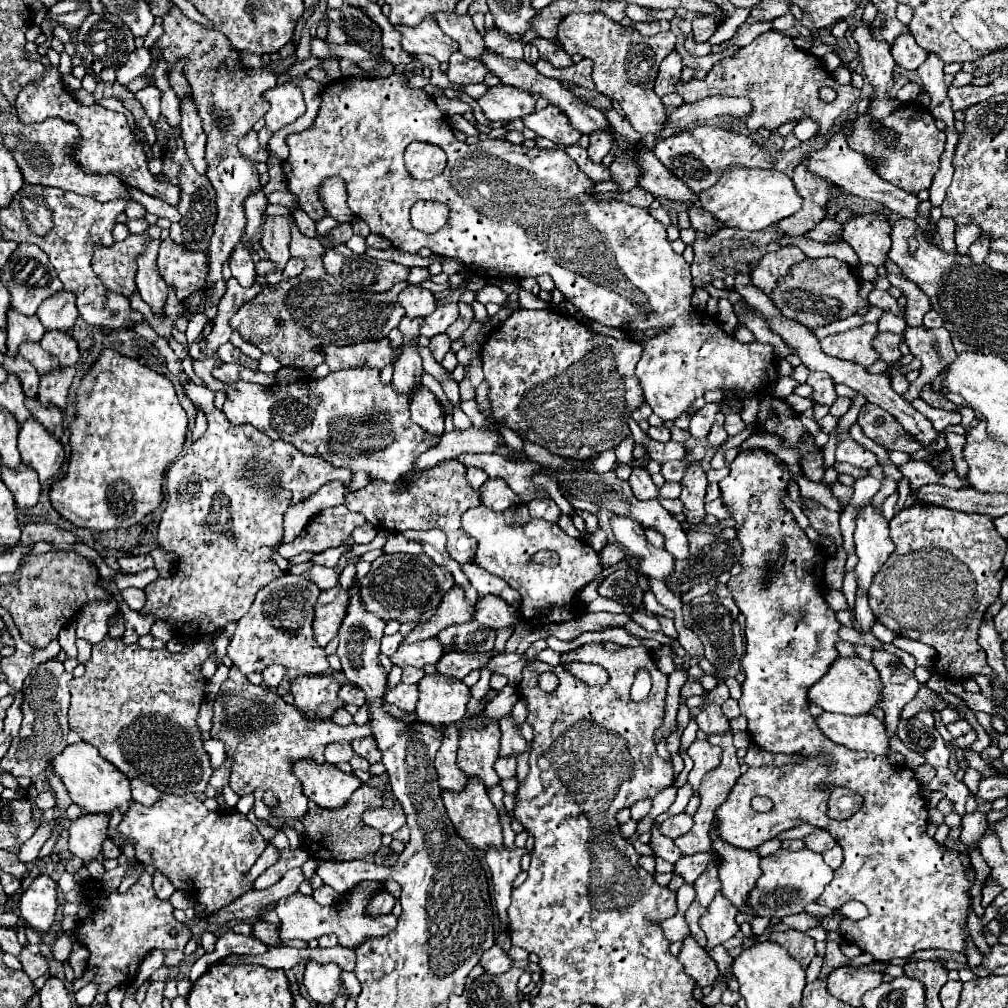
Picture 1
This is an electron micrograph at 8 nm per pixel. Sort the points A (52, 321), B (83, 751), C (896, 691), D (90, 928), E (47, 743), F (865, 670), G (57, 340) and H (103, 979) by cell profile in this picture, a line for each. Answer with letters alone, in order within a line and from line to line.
A
B
C
D H
E
F
G

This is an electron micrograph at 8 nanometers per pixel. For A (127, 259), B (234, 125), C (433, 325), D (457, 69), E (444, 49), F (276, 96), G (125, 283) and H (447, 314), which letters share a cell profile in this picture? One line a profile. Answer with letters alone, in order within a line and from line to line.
A G
B
C H
D
E
F

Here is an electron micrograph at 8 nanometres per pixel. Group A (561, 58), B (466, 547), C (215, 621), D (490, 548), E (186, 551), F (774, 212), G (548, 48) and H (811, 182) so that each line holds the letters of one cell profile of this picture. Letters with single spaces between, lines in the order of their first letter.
A G
B
C E
D
F
H

